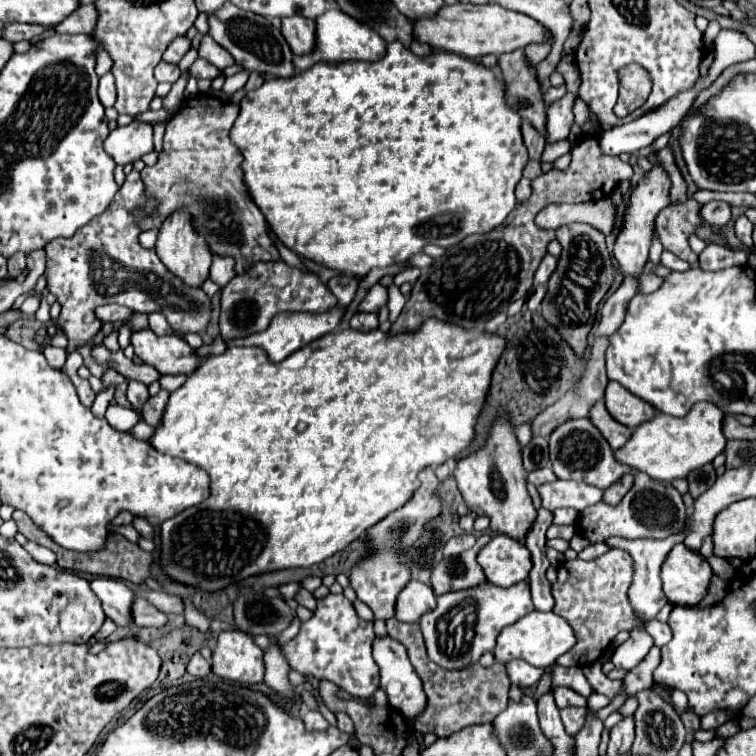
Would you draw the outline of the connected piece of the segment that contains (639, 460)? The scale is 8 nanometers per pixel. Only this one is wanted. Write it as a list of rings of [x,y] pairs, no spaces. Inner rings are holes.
[[[698,402],[684,418],[674,418],[670,414],[658,414],[646,424],[640,424],[632,438],[614,452],[616,460],[646,472],[654,480],[676,480],[686,478],[694,468],[712,462],[726,448],[726,436],[722,432],[724,412],[712,402]]]

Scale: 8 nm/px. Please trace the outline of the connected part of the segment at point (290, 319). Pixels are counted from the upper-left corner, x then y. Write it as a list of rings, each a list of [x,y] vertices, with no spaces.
[[[336,306],[324,314],[314,314],[314,316],[310,316],[310,312],[298,312],[298,314],[284,312],[284,314],[274,316],[274,320],[270,322],[270,326],[264,332],[258,332],[254,336],[246,336],[246,340],[226,340],[226,346],[256,346],[266,352],[270,362],[282,362],[292,352],[300,350],[302,346],[310,344],[312,340],[336,330],[340,326],[342,316],[344,316],[344,308],[340,308],[340,306]]]

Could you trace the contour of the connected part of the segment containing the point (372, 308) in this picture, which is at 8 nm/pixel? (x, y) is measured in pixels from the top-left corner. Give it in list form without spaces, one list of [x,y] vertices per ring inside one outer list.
[[[376,284],[368,290],[366,298],[360,304],[360,310],[362,312],[378,312],[386,304],[388,304],[388,288],[384,284]]]

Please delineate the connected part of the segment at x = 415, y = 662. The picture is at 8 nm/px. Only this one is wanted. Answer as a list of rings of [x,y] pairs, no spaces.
[[[390,618],[388,634],[406,646],[408,658],[410,658],[416,674],[420,676],[426,698],[428,698],[426,708],[414,720],[414,732],[418,732],[418,734],[434,732],[436,736],[450,736],[466,726],[492,722],[498,716],[498,712],[502,712],[506,708],[510,680],[506,674],[506,668],[500,662],[492,664],[490,668],[482,668],[480,664],[474,664],[474,666],[468,666],[462,670],[442,670],[442,668],[438,668],[438,664],[434,664],[426,656],[426,648],[424,648],[424,640],[422,640],[422,632],[420,632],[418,624],[406,624],[396,618]]]

